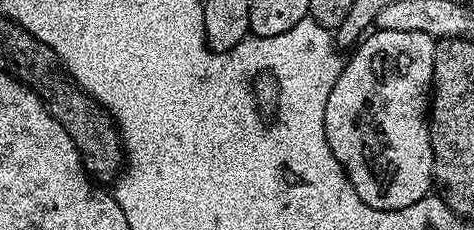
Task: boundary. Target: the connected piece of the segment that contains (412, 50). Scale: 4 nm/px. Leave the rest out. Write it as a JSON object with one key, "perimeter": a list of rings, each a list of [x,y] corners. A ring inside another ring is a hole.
{"perimeter":[[[373,30],[351,52],[352,55],[343,64],[342,70],[334,81],[334,89],[330,89],[330,98],[326,100],[326,141],[334,153],[334,157],[342,165],[342,169],[348,174],[348,180],[354,185],[358,197],[366,201],[374,209],[393,211],[394,209],[406,209],[406,205],[414,205],[422,201],[434,187],[434,153],[432,142],[428,132],[430,122],[430,96],[433,94],[432,78],[434,77],[434,61],[436,60],[437,40],[431,39],[426,33],[394,33],[393,31]]]}

